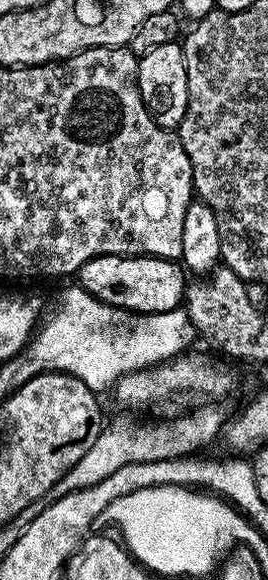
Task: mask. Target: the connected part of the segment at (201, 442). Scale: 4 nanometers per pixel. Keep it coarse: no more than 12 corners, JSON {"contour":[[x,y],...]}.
{"contour":[[226,415],[109,422],[51,489],[106,481],[122,465],[183,459],[217,442]]}

